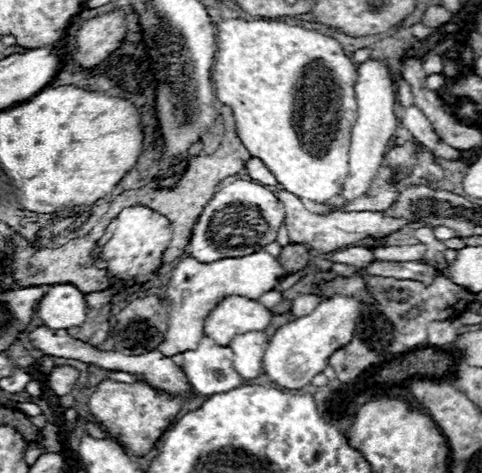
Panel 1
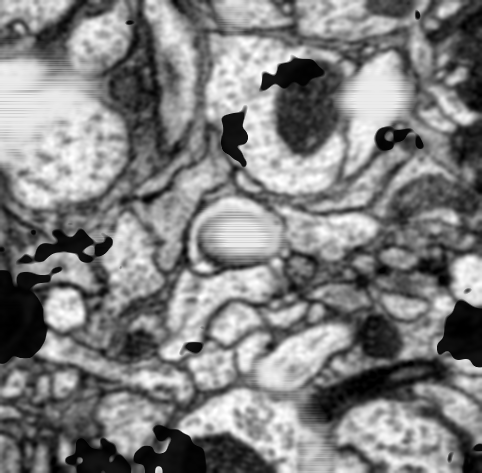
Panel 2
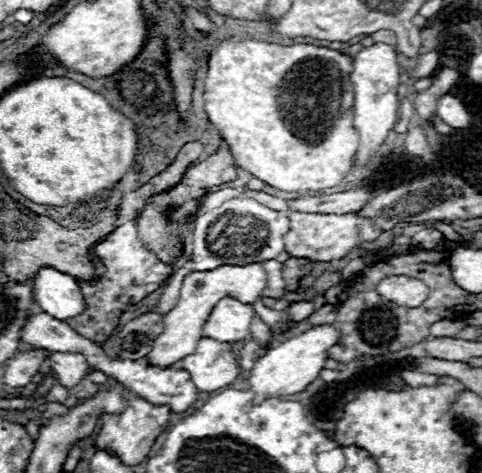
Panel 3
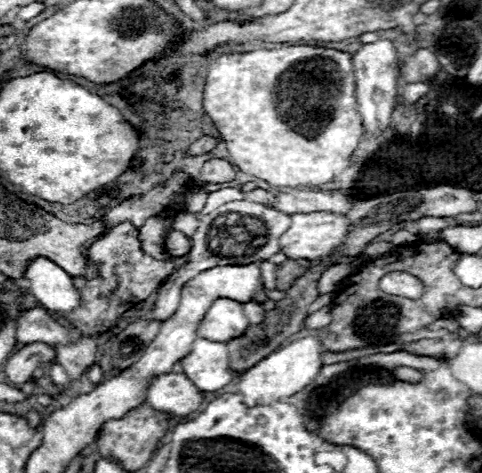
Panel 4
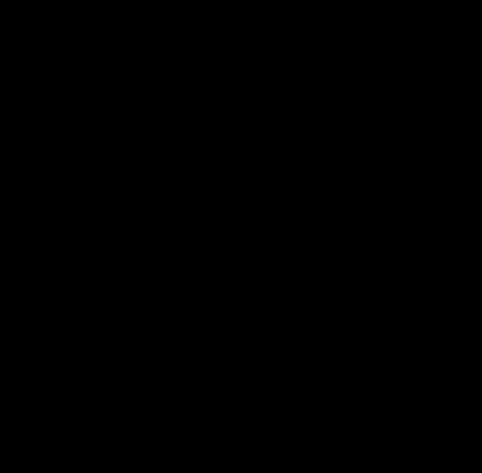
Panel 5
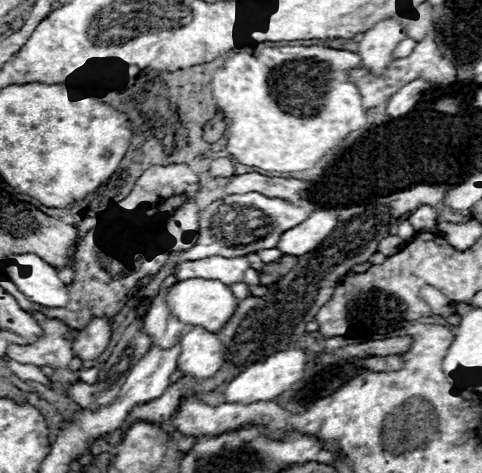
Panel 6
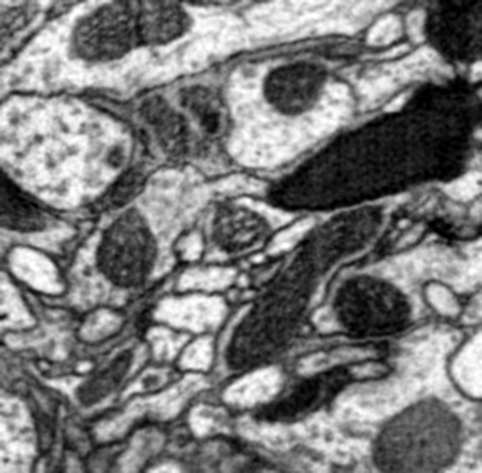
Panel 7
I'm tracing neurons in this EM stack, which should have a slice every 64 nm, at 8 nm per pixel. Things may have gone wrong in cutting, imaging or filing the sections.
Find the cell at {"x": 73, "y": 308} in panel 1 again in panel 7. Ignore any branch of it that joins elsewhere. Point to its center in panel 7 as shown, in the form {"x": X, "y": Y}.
{"x": 39, "y": 272}

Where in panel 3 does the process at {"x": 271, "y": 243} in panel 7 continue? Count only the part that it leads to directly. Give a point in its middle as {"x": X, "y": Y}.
{"x": 317, "y": 237}

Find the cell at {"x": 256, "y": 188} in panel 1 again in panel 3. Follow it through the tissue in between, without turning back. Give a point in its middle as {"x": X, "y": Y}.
{"x": 242, "y": 231}

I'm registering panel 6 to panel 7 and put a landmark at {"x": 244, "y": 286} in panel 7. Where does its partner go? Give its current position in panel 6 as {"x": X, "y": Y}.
{"x": 249, "y": 279}

